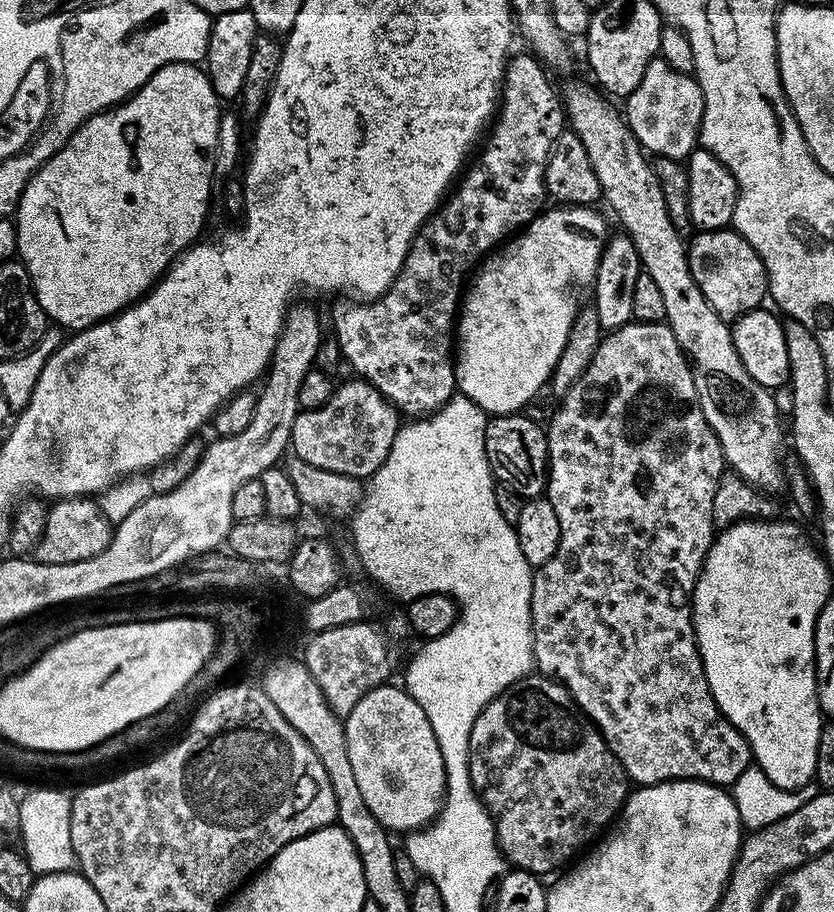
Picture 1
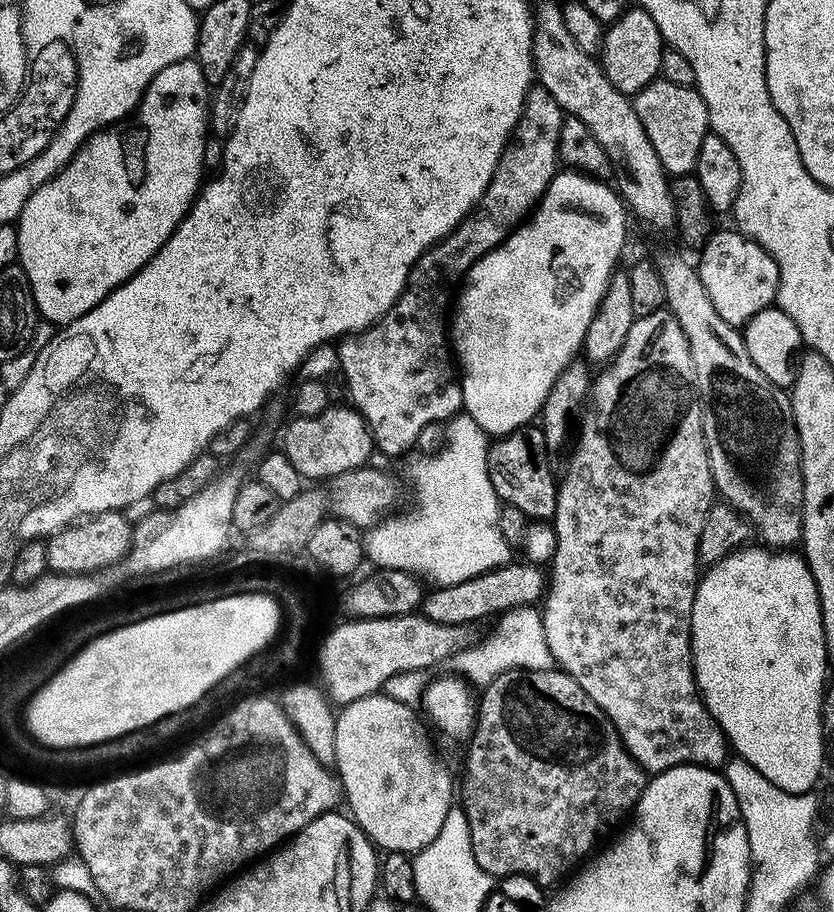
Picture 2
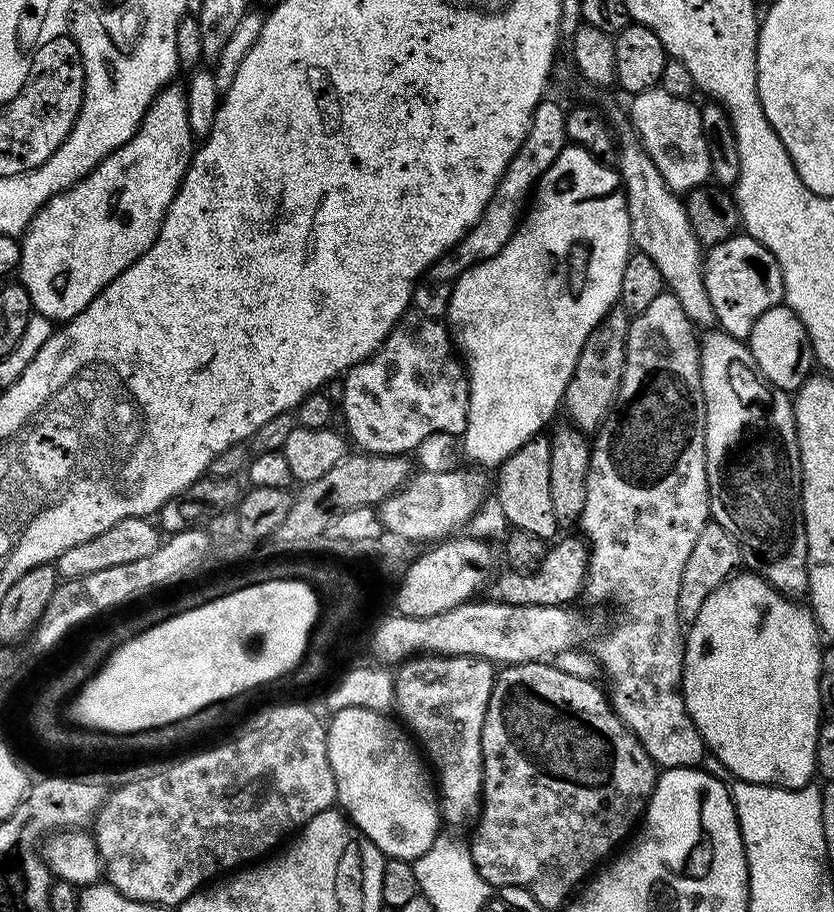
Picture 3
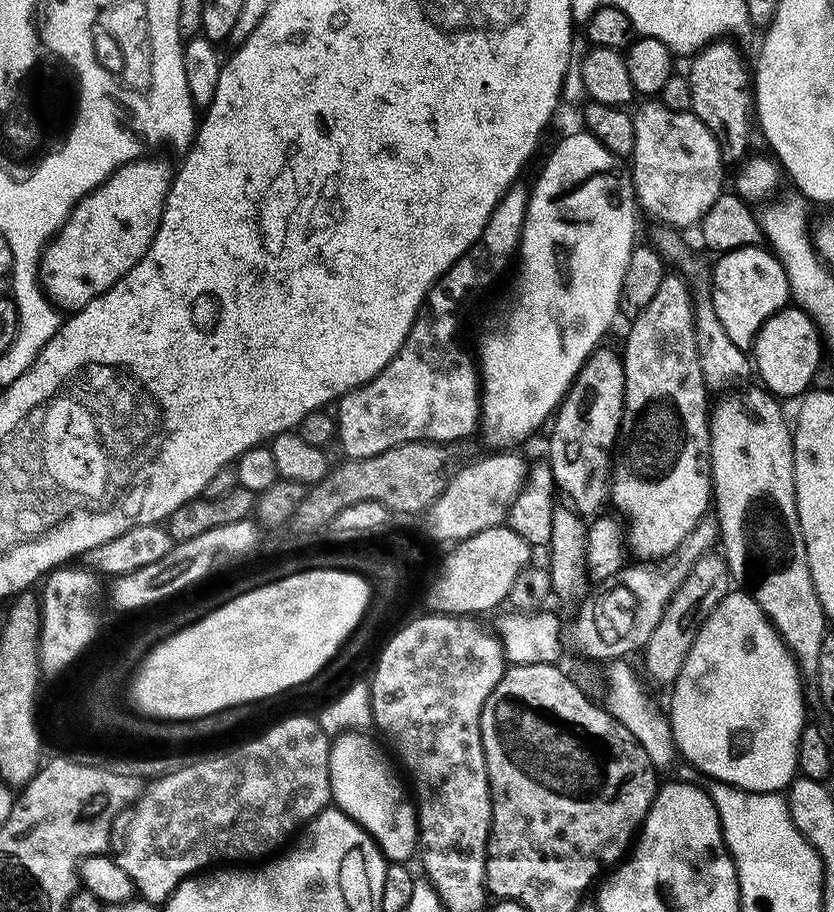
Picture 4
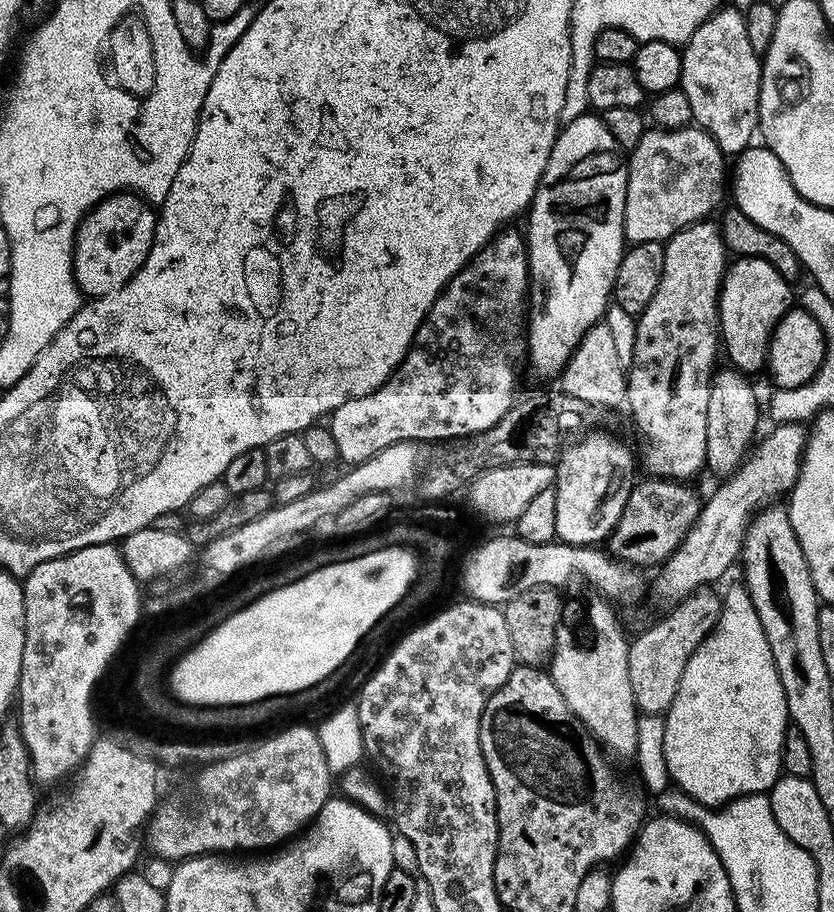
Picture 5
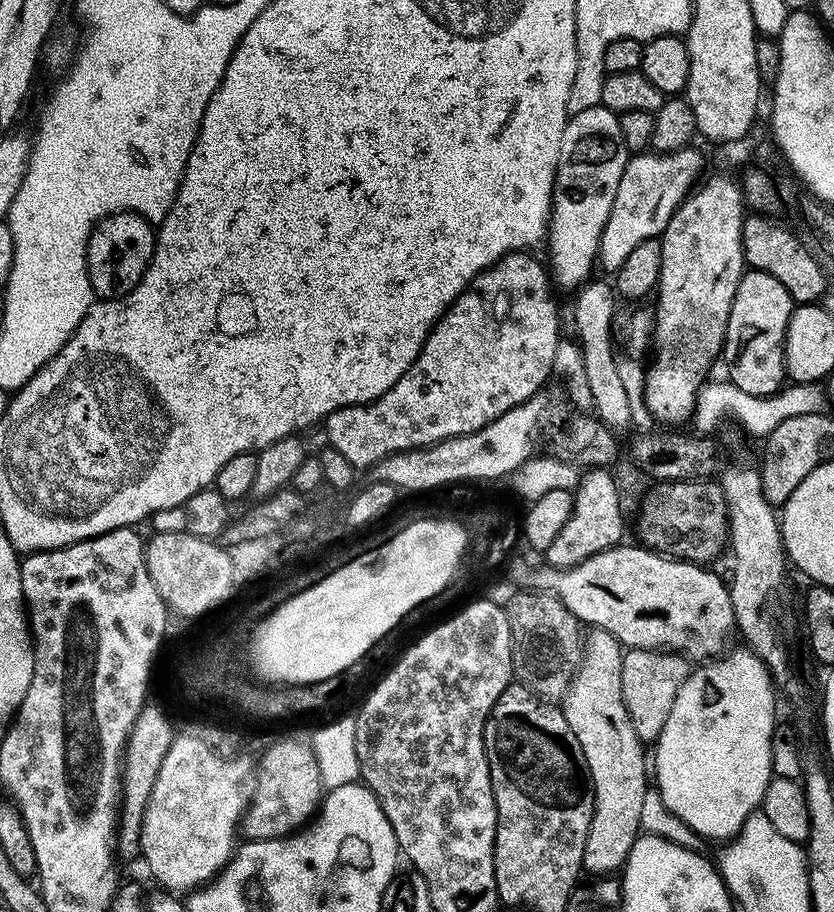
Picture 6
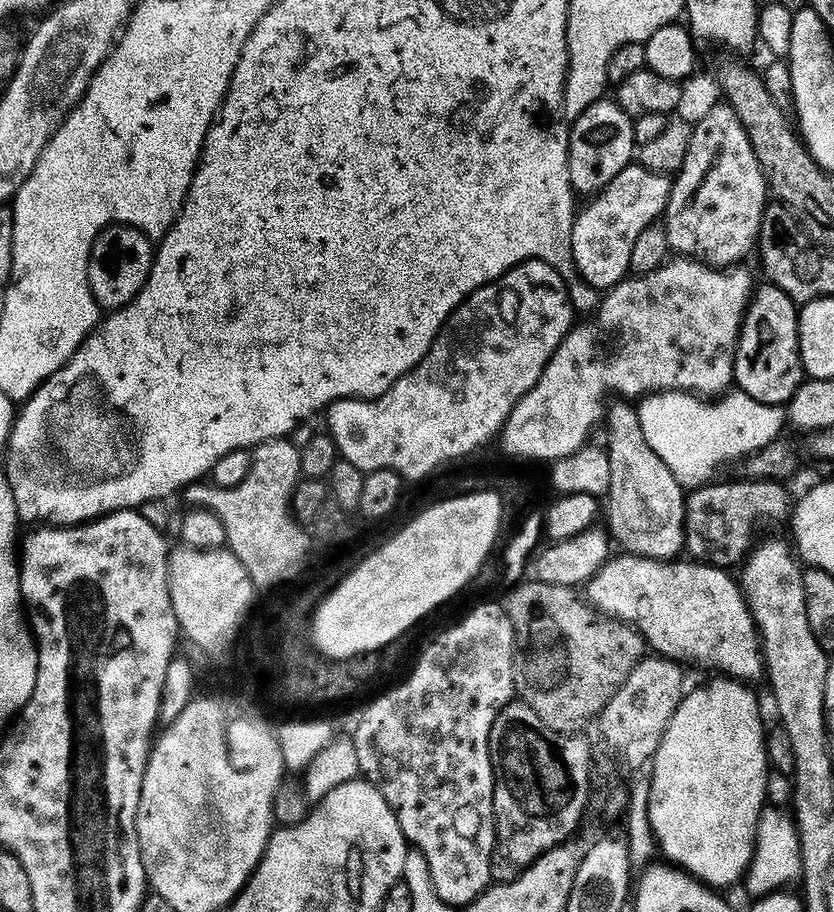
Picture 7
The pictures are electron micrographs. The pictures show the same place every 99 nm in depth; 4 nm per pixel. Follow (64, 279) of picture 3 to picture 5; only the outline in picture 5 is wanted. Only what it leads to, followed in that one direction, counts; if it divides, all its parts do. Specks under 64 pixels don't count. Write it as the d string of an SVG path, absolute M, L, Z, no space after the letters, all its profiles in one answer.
M116 192L101 200L91 212L84 215L84 221L76 229L76 245L72 247L72 269L76 285L85 297L105 296L118 290L146 262L156 229L157 213L153 205L135 192Z

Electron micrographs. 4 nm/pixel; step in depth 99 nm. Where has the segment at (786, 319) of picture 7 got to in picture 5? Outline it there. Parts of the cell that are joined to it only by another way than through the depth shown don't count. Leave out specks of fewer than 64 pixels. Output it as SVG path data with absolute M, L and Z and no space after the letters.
M741 256L733 259L724 270L724 280L720 284L719 339L722 341L722 352L728 355L727 363L737 372L753 374L765 371L768 363L768 347L774 330L781 318L793 307L793 285L770 262L762 258Z

